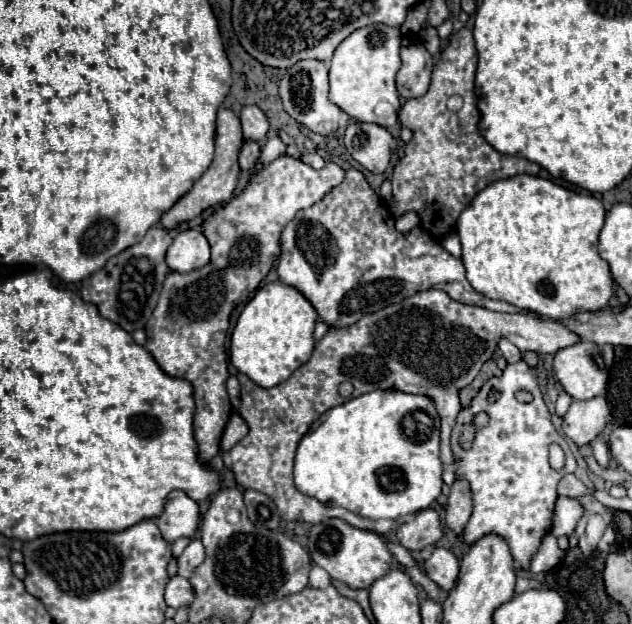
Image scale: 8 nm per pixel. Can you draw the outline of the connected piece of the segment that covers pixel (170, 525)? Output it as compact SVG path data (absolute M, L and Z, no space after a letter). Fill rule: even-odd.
M174 490L168 494L164 510L160 518L156 520L162 536L168 542L174 542L182 536L192 538L200 522L200 512L198 512L198 502L194 502L186 492Z

